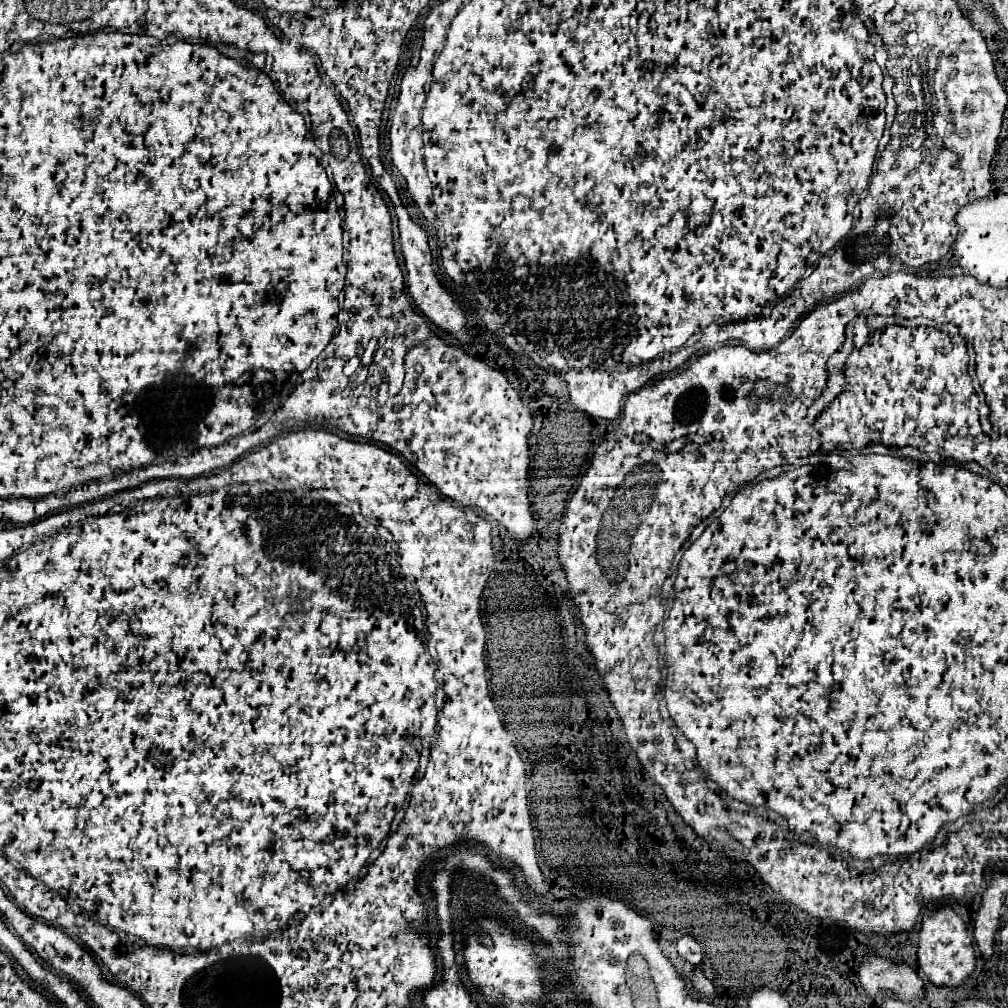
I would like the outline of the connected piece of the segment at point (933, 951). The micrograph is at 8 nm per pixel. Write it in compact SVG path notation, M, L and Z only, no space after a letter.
M952 907L928 909L918 931L918 965L934 985L960 985L974 971L974 949L966 923L954 913Z

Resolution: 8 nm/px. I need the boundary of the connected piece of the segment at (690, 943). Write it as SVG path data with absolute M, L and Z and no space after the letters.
M689 935L682 936L677 940L676 948L678 953L693 965L698 965L703 959L702 947Z

